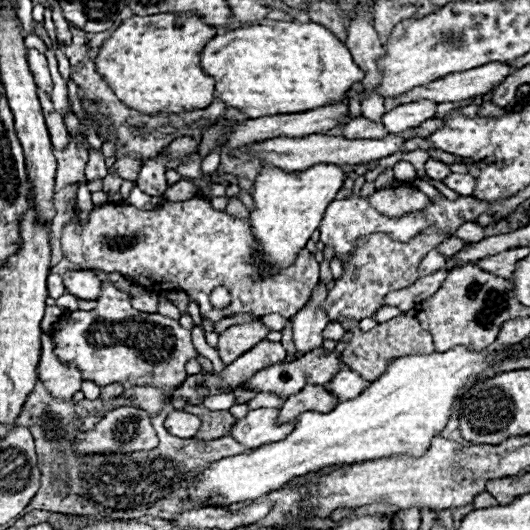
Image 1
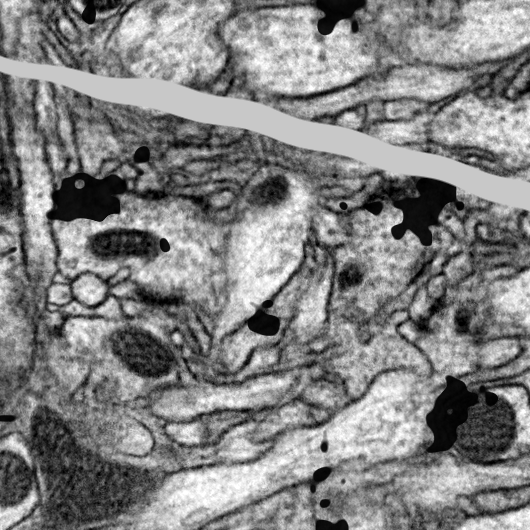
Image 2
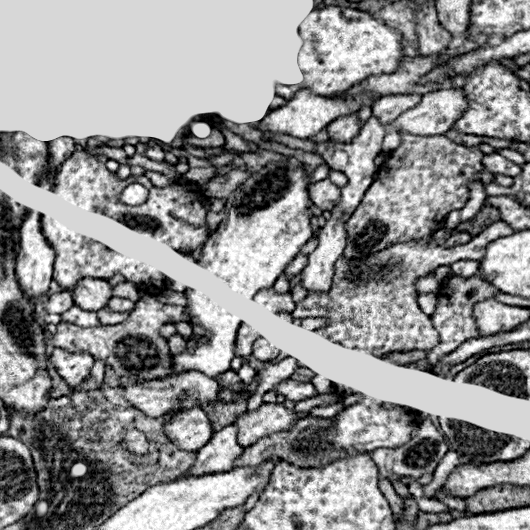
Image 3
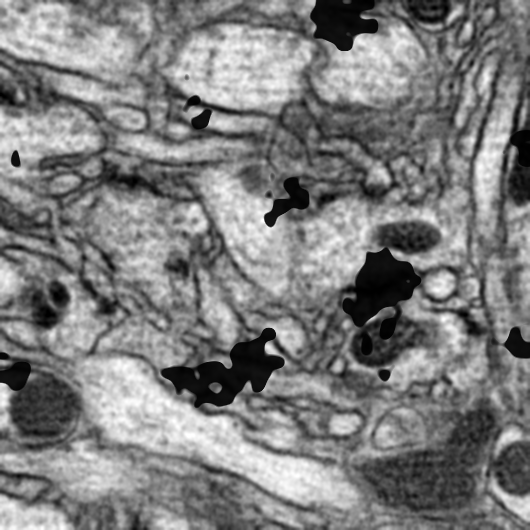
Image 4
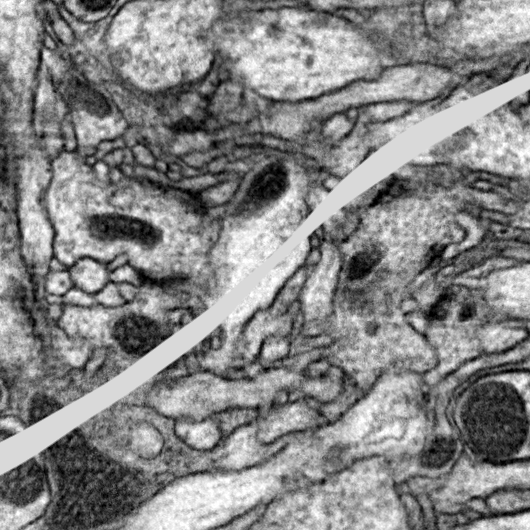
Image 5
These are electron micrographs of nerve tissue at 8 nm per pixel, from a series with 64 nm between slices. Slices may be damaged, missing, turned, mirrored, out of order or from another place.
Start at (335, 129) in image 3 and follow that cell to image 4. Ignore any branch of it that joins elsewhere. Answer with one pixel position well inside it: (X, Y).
(175, 130)

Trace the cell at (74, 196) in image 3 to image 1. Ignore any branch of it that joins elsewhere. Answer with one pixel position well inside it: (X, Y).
(187, 245)

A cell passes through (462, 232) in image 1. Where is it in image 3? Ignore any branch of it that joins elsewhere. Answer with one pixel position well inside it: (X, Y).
(421, 182)

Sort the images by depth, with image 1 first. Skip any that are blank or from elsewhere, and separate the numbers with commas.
1, 4, 2, 5, 3

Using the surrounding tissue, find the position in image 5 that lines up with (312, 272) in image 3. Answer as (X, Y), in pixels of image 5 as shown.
(310, 288)

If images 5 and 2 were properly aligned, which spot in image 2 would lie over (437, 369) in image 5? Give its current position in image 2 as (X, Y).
(429, 380)

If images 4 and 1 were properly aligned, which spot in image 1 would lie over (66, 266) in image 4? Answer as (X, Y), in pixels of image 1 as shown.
(463, 266)

